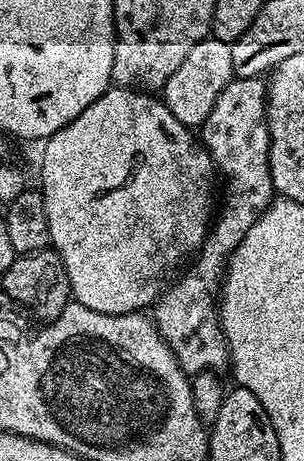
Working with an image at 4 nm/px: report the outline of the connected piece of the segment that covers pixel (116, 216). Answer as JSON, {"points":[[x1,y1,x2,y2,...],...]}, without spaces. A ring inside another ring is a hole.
{"points":[[111,86,103,95,95,98,95,102,91,102,91,106,87,106,87,110,83,110,83,114,79,114,79,118,75,118,67,126,60,128,54,136,44,141,42,148,45,149,41,152,39,191,45,203,49,242,52,251,59,254,59,258,67,270,72,299,76,303,87,306,91,310,99,310,103,314,141,312,156,304,157,297,165,291,167,285,174,279,175,273,182,267,181,260,188,261,200,249,201,243,204,242,211,227,211,217,215,212,215,204,213,208,215,169,211,154,206,150,205,145,201,143,200,139,195,138,194,133,186,124,179,122,179,118,175,118,175,114,171,114,164,99,148,92,134,92,131,88]]}

